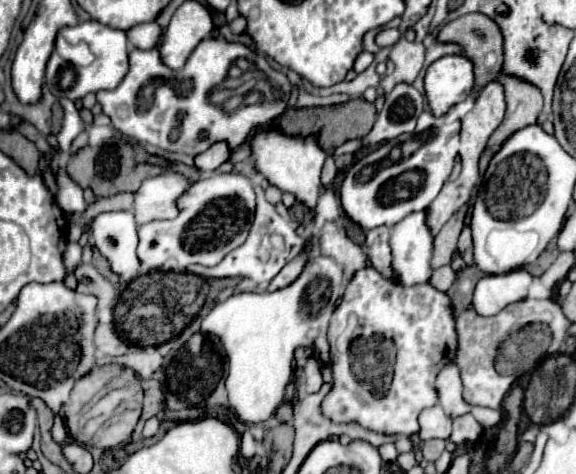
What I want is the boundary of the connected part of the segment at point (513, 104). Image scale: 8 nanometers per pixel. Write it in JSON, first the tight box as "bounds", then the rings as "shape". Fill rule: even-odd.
{"bounds":[479,75,543,171],"shape":[[[503,75],[503,79],[499,79],[499,83],[505,87],[507,113],[505,113],[503,123],[493,131],[493,135],[487,141],[487,147],[481,155],[479,167],[483,171],[485,171],[491,155],[495,155],[495,151],[499,151],[503,139],[507,139],[507,135],[511,135],[511,131],[517,131],[519,127],[535,123],[537,115],[543,107],[543,95],[533,83],[513,77],[513,75],[511,77]]]}

